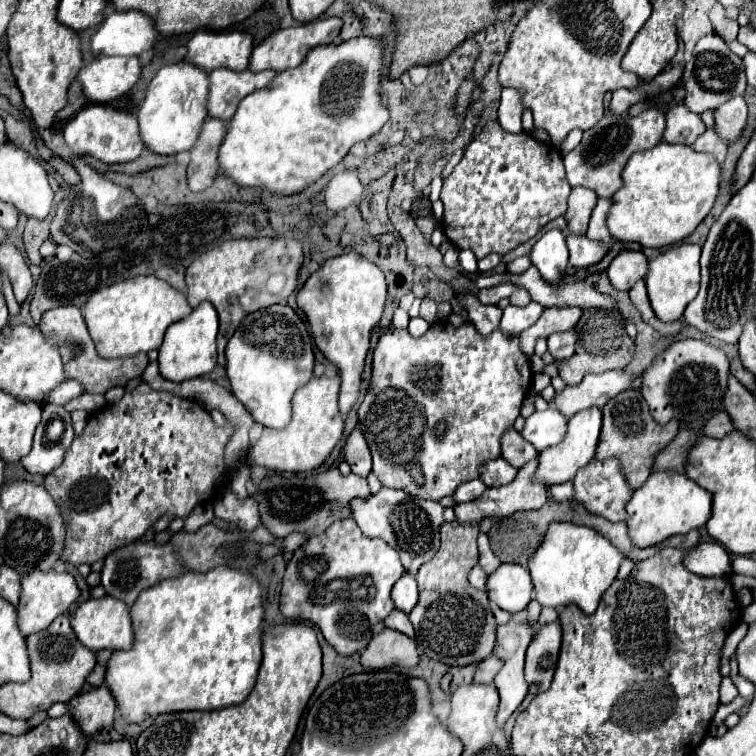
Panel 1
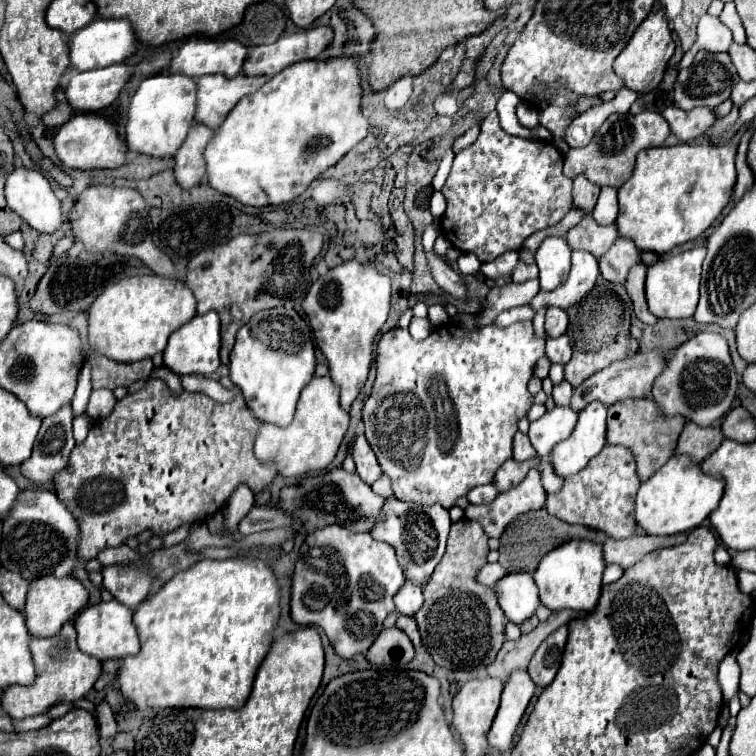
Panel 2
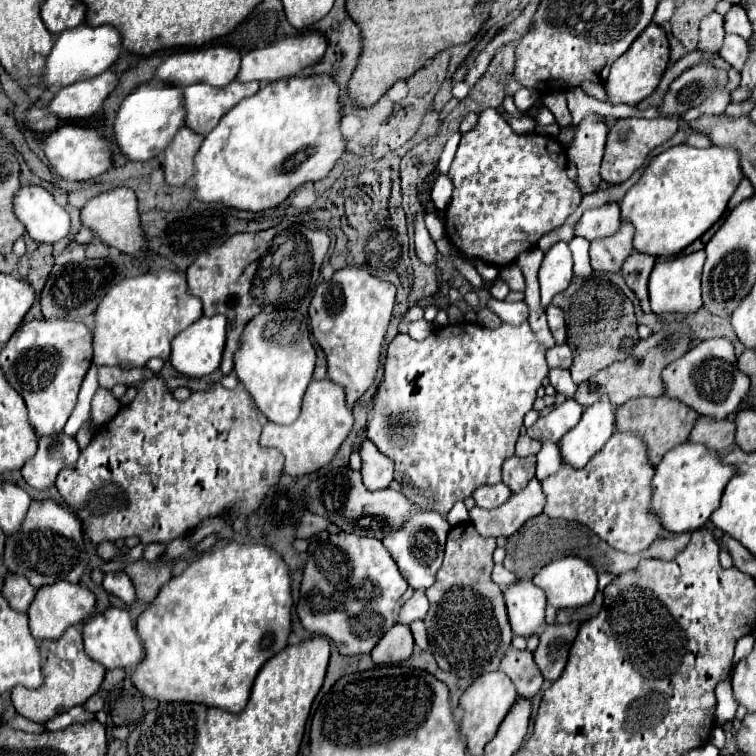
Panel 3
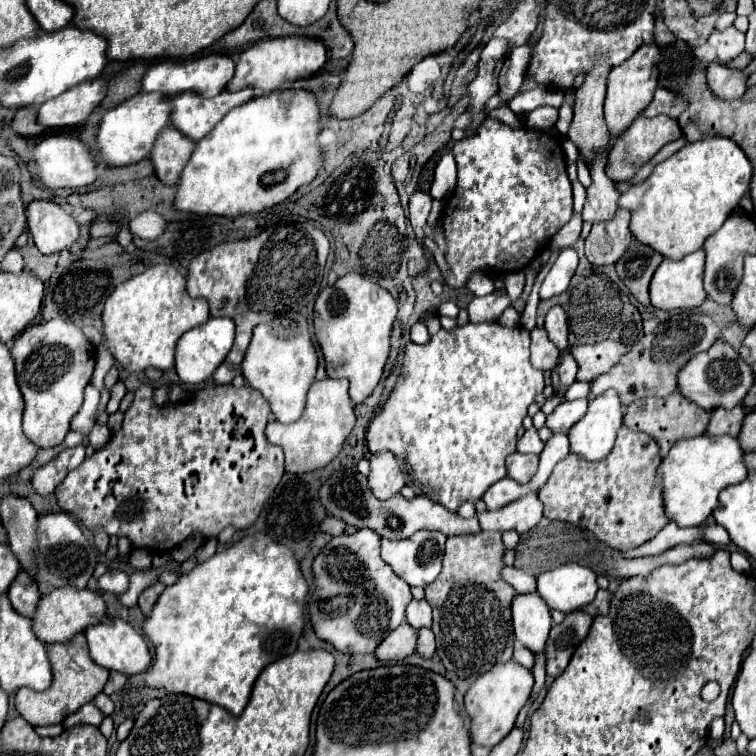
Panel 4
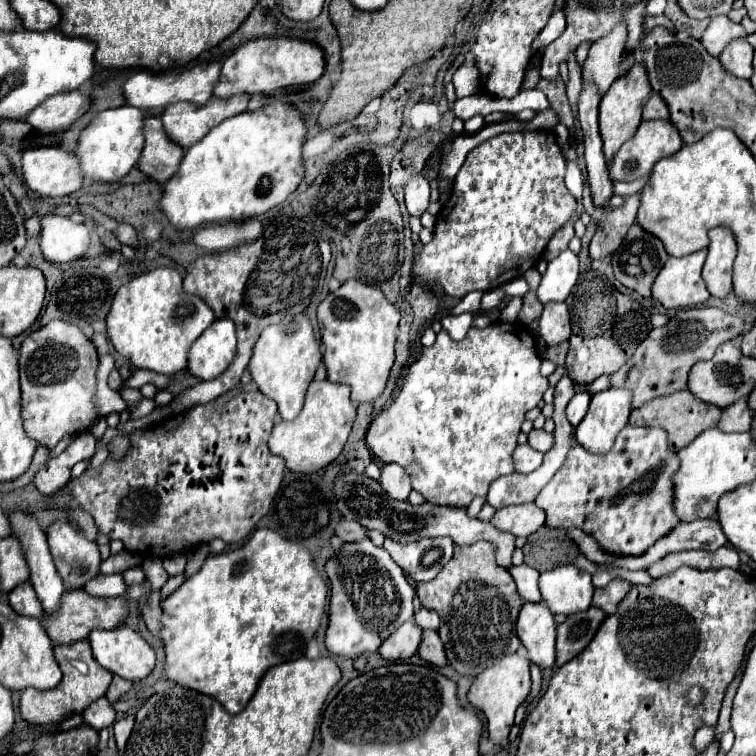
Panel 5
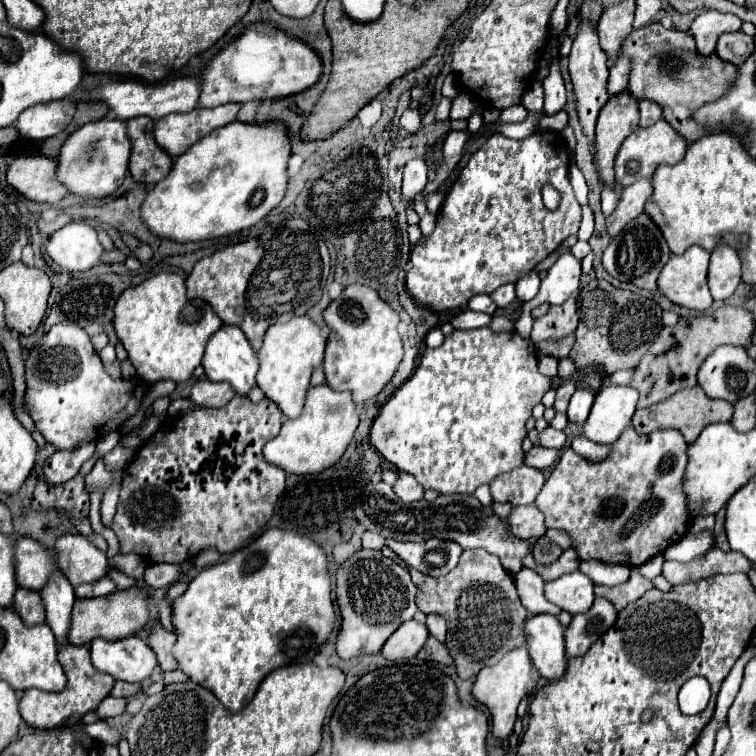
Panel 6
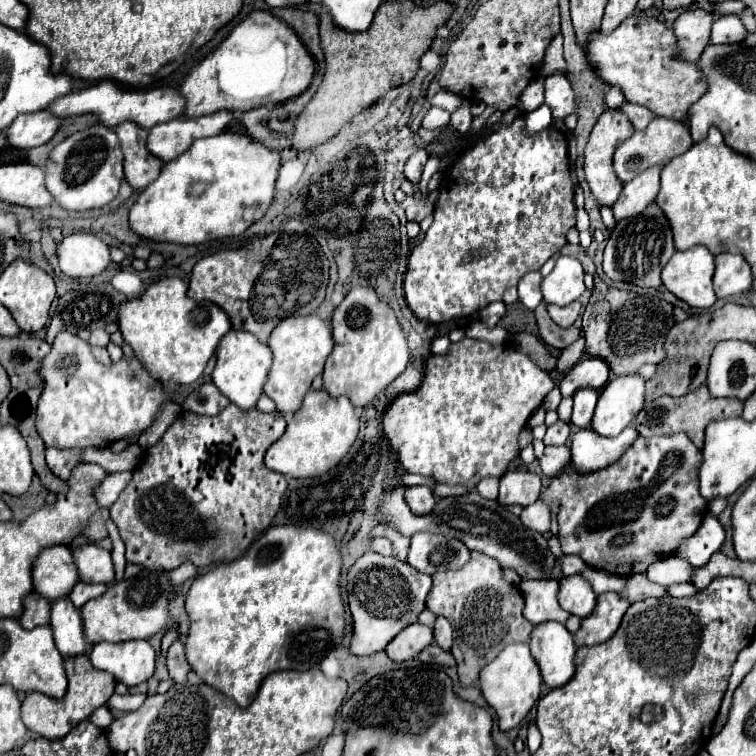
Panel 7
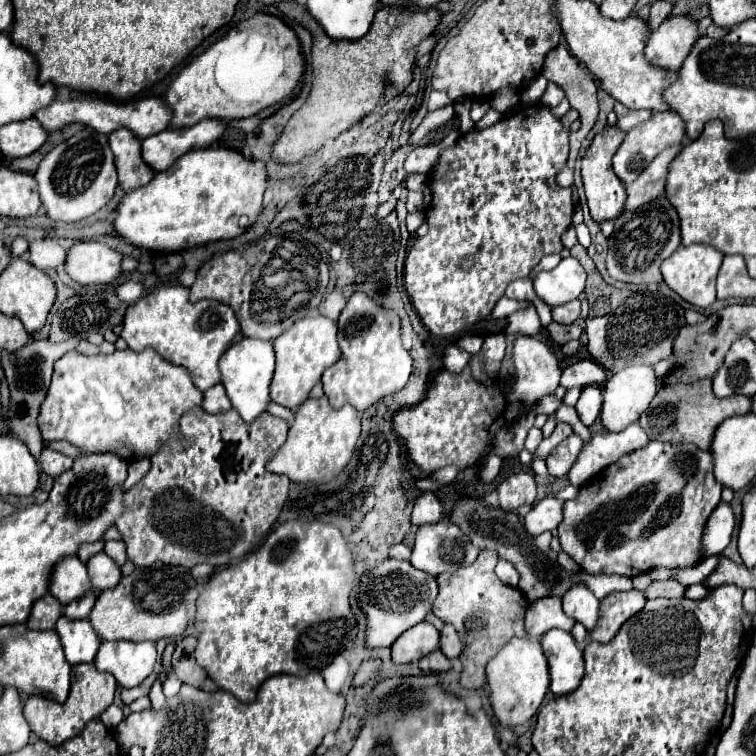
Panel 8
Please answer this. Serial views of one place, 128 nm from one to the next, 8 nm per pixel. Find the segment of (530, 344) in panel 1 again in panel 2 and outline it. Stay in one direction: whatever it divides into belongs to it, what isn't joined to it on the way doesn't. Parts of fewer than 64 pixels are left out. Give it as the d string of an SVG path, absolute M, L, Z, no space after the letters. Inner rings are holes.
M548 308L546 312L546 336L558 338L568 328L568 314L562 308Z

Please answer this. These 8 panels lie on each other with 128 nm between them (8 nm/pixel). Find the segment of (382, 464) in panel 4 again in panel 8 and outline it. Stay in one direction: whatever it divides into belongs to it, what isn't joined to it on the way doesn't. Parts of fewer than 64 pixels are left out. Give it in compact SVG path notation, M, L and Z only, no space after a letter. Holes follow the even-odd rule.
M432 492L422 494L414 502L412 524L414 526L424 526L424 524L436 524L440 520L442 520L442 504L440 504L440 500Z

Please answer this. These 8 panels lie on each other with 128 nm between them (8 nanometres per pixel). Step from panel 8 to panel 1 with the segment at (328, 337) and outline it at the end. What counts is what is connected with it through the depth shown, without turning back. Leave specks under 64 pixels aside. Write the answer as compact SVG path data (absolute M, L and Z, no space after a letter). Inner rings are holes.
M274 304L248 314L226 346L226 374L232 394L244 404L252 418L268 428L284 428L292 416L292 396L312 378L312 340L288 304Z

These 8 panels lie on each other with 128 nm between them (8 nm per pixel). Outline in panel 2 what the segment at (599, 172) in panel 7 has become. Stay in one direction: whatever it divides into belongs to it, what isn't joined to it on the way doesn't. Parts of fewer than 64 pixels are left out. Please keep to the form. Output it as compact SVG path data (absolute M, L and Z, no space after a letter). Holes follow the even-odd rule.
M658 2L658 6L652 8L648 18L638 26L638 30L630 38L628 46L614 60L614 72L616 72L618 78L622 78L624 88L630 88L630 90L634 90L638 94L648 94L648 92L656 90L658 84L662 82L666 64L668 64L672 54L674 54L674 40L672 40L668 22L666 22L666 18L662 14L662 6Z

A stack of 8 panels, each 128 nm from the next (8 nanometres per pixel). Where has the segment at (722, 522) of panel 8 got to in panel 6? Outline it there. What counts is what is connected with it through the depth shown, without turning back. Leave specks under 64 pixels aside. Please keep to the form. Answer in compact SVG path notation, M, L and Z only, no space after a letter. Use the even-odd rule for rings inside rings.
M702 530L698 534L688 534L684 540L678 540L664 552L666 560L676 560L676 562L692 562L694 558L704 558L704 554L714 548L716 544L716 534L712 530Z

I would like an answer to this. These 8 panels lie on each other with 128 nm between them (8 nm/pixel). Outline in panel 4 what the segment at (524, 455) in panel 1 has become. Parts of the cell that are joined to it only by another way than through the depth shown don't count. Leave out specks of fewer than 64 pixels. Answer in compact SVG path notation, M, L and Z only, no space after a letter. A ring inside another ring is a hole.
M530 428L524 432L524 436L518 440L518 452L526 452L526 454L540 454L544 448L544 442L538 436L536 428Z

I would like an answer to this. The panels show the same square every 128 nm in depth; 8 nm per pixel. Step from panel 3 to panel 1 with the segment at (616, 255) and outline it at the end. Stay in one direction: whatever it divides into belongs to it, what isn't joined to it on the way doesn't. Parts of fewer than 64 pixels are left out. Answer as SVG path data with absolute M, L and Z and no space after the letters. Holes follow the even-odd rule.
M622 250L606 268L606 276L616 290L630 290L632 284L644 278L648 272L648 260L642 252Z

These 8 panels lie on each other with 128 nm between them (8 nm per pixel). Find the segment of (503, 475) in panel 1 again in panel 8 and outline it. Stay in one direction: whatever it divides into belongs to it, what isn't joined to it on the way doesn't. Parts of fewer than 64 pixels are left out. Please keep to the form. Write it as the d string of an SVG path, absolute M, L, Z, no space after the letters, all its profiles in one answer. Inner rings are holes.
M572 434L568 436L546 460L546 466L548 466L548 472L552 476L566 476L568 470L574 466L576 458L580 456L582 452L582 438L578 434Z

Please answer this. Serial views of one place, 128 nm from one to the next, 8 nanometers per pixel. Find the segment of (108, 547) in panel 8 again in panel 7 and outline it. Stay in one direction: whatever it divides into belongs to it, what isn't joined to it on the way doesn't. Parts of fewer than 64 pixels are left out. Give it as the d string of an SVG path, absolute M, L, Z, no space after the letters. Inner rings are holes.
M108 520L108 534L110 534L110 540L114 544L112 548L112 560L114 560L114 570L116 570L116 580L120 580L124 576L124 564L126 564L126 558L124 558L124 542L118 534L118 528L112 520Z

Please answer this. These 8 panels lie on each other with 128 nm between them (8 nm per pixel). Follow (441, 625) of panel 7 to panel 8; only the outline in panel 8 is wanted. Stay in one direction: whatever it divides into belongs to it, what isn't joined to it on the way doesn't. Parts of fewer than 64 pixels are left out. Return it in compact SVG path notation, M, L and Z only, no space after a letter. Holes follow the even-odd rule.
M446 624L444 630L440 632L440 636L442 636L442 640L440 640L440 650L442 650L442 654L444 654L446 658L450 658L450 660L458 658L458 656L462 654L464 644L462 644L456 628L452 628L452 624Z

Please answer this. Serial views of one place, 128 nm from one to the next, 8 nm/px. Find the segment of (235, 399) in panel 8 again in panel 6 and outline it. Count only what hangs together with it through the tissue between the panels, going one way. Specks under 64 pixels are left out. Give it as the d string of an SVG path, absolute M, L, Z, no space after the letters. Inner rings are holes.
M224 324L220 332L216 332L212 340L208 342L202 366L206 370L206 376L212 382L228 382L238 396L248 396L248 392L256 386L256 374L260 368L260 360L256 356L256 350L250 346L248 338L244 336L244 332L240 328Z

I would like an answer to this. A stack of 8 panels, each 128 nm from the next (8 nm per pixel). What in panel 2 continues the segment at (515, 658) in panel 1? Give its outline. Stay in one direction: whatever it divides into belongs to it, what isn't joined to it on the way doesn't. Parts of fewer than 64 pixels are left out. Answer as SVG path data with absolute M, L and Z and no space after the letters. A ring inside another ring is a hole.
M514 672L502 692L502 704L488 732L488 744L502 754L508 754L514 746L516 728L534 696L534 682L526 672Z

